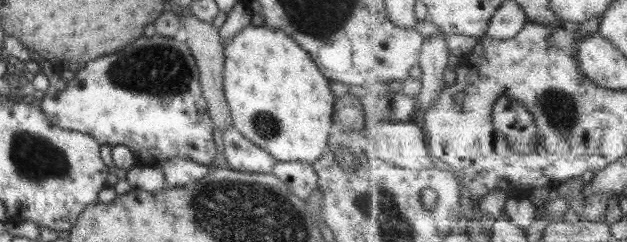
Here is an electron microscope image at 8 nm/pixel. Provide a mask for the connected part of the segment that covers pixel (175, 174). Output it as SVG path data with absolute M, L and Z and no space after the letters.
M179 157L167 159L159 168L163 171L167 186L177 188L201 180L209 171L207 166Z

